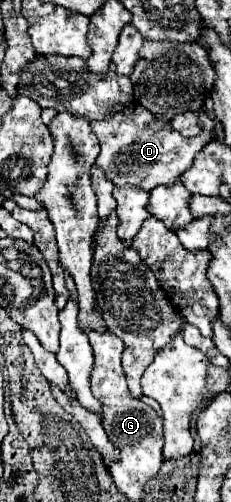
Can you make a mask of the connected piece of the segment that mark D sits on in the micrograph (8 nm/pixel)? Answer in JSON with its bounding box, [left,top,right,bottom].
[90,104,214,190]

